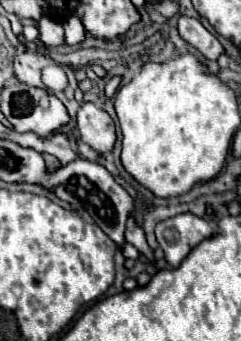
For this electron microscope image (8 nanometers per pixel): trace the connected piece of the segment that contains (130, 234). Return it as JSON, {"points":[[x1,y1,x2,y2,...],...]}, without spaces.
{"points":[[130,217,126,223,125,240,135,246,139,252,144,254,151,263,156,259,153,250,149,247,143,229,136,223,134,217]]}

